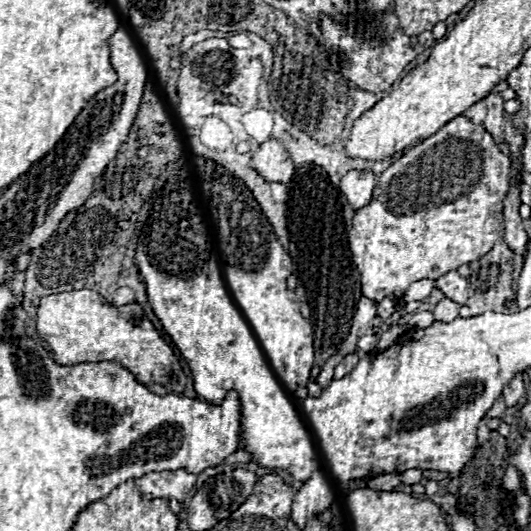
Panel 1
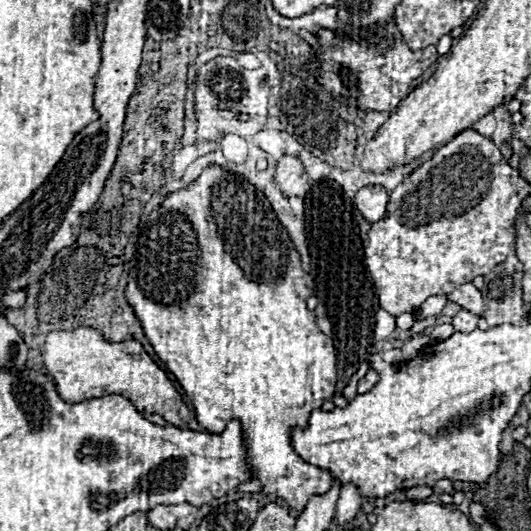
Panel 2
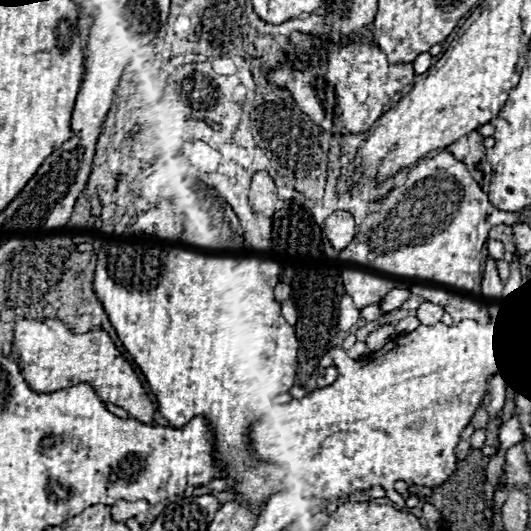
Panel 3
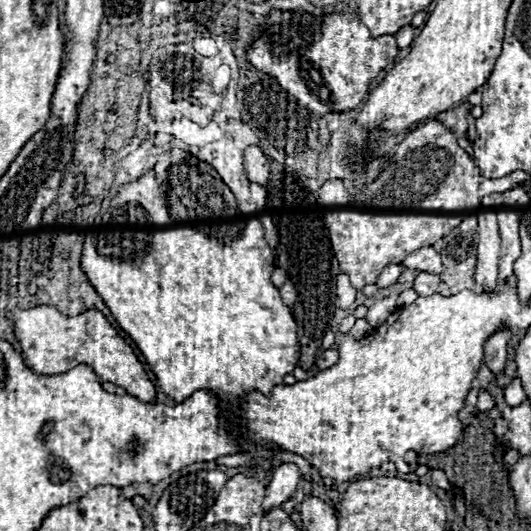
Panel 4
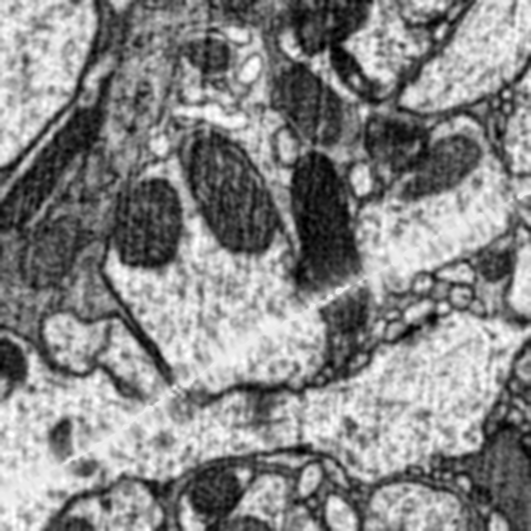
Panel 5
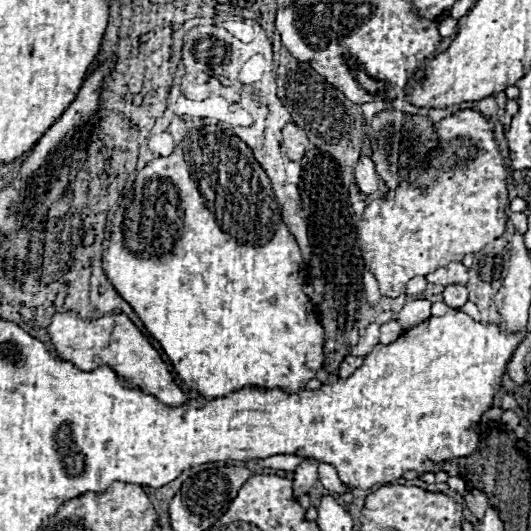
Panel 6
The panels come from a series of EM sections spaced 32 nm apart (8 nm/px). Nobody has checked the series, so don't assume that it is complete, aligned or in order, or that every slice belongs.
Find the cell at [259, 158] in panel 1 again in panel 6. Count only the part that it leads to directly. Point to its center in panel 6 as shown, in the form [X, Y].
[294, 141]

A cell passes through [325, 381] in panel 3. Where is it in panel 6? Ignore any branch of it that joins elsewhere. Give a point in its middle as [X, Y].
[351, 363]

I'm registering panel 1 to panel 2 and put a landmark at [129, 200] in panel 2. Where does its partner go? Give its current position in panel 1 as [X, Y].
[143, 163]

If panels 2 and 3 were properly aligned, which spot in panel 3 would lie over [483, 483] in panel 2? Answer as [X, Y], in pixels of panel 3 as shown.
[438, 489]

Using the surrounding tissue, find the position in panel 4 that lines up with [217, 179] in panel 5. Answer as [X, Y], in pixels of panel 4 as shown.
[190, 197]

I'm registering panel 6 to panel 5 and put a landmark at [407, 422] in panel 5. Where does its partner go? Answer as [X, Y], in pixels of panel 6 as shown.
[401, 425]

